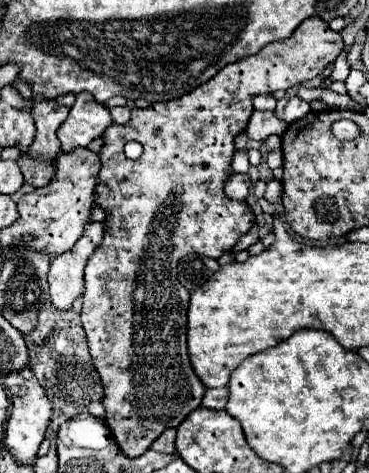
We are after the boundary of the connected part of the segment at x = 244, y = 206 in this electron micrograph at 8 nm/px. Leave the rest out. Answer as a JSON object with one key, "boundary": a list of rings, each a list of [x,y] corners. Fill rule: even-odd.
{"boundary":[[[310,17],[296,27],[290,39],[268,43],[256,55],[226,65],[214,79],[182,95],[182,99],[152,103],[146,109],[134,107],[128,125],[114,123],[102,135],[102,171],[98,175],[94,199],[108,219],[104,221],[104,241],[86,265],[82,327],[88,337],[92,361],[106,389],[106,425],[118,439],[122,453],[128,457],[142,455],[164,429],[178,427],[186,415],[202,403],[206,387],[194,373],[186,347],[190,291],[176,279],[176,263],[192,253],[218,259],[228,253],[256,221],[248,203],[232,201],[224,195],[224,181],[232,175],[230,159],[236,151],[234,137],[246,129],[254,111],[250,97],[258,93],[274,93],[278,89],[286,91],[316,77],[328,63],[334,63],[342,49],[342,35],[332,31],[326,21]],[[128,141],[138,141],[144,147],[140,159],[132,161],[124,155],[124,145]]]}

